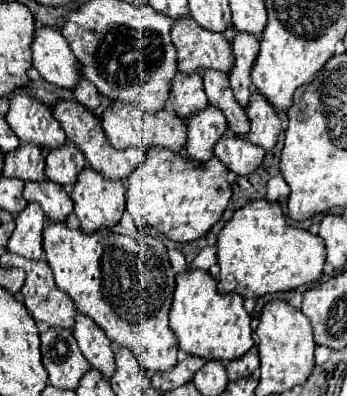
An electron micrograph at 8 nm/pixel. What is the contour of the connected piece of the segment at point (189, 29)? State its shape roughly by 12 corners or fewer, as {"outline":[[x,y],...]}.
{"outline":[[191,16],[173,20],[177,68],[229,72],[231,44]]}

